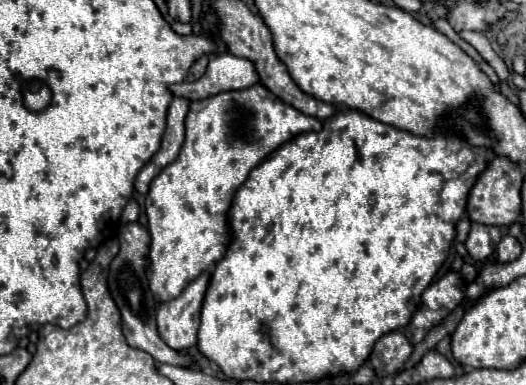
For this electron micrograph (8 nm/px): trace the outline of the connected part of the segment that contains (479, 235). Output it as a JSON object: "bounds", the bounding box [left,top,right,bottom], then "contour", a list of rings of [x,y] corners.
{"bounds":[465,223,501,261],"contour":[[[471,223],[471,231],[469,231],[469,237],[465,241],[465,247],[473,259],[485,261],[493,255],[499,239],[501,239],[499,227]]]}

